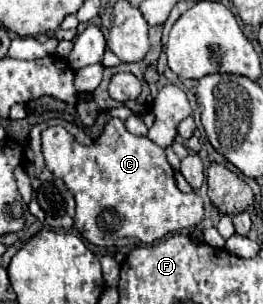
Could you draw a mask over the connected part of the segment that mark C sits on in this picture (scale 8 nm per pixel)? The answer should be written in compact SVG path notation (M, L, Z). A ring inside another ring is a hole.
M116 117L108 121L100 139L90 147L76 143L76 139L70 133L66 133L64 127L48 127L42 133L42 153L46 159L46 167L56 177L60 177L74 195L76 199L74 227L92 245L98 247L152 245L154 241L166 237L168 233L178 233L182 229L196 227L204 219L202 199L196 193L186 195L176 187L174 171L166 161L166 151L148 137L138 137L126 131L124 123Z

